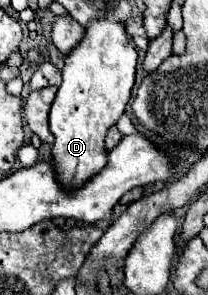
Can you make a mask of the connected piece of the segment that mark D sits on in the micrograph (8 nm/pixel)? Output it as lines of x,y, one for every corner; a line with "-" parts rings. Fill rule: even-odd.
105,18
93,20
91,26
87,26
85,40
67,54
63,84
57,90
49,114
49,128
55,136
51,148
53,170
65,190
83,186
105,168
105,136
107,130
125,114
135,84
135,66
137,50
125,32
125,26

